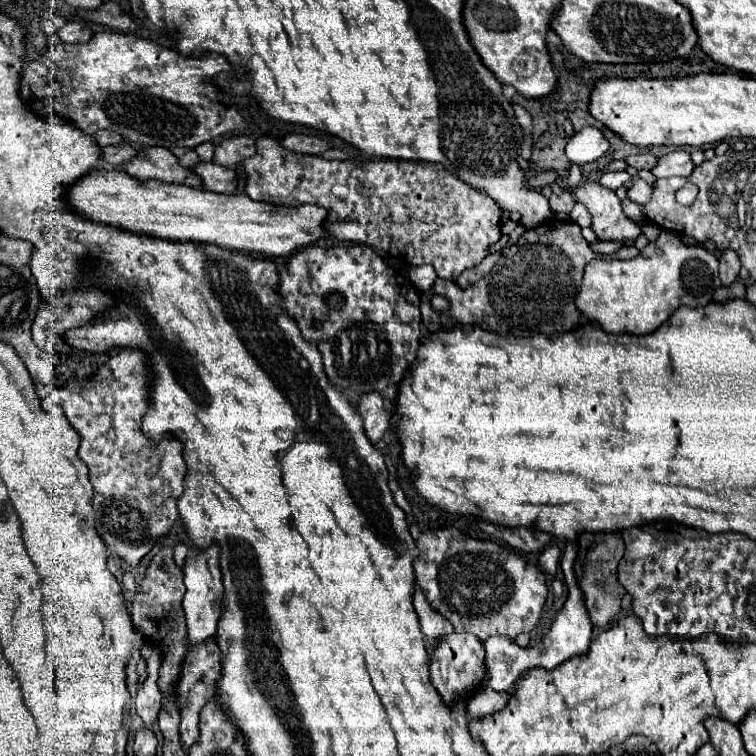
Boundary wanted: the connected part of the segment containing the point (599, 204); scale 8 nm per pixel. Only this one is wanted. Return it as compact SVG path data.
M587 182L577 188L565 188L573 198L587 206L593 216L591 228L599 240L635 240L641 226L623 214L621 200L613 190L599 182Z

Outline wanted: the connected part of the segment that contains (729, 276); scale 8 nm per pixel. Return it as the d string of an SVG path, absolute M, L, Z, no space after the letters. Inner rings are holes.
M723 250L719 276L725 286L729 286L739 276L739 268L741 268L741 262L739 262L739 256L735 254L735 250Z

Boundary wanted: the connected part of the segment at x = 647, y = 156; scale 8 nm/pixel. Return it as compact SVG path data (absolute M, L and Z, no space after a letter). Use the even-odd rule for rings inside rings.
M645 152L645 154L637 154L637 156L631 156L631 158L625 158L625 162L627 162L629 166L637 168L637 170L641 170L641 168L651 170L651 168L657 166L657 160L659 160L659 158L657 158L653 152Z

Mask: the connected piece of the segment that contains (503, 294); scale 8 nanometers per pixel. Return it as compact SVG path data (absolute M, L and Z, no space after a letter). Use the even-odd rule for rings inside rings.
M551 218L537 228L525 230L515 244L505 246L501 260L493 266L491 274L477 284L461 288L455 280L437 278L433 288L421 296L423 324L429 332L439 330L441 326L451 328L455 324L477 324L485 330L513 336L567 332L577 328L581 320L581 312L575 306L575 296L583 282L585 266L595 258L631 260L637 254L639 250L633 244L621 246L611 256L597 254L583 238L579 224ZM437 294L449 300L449 310L439 312L431 306L431 298Z

